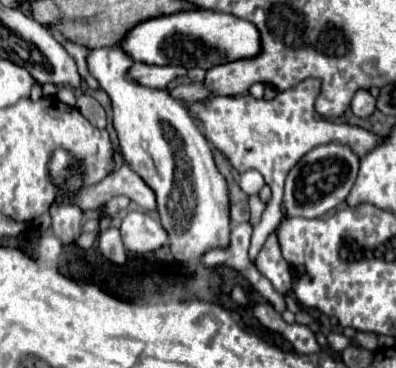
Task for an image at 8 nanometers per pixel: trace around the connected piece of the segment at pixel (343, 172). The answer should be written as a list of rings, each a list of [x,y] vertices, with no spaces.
[[[323,144],[307,152],[289,172],[285,180],[285,194],[283,194],[283,208],[287,216],[303,216],[303,218],[317,218],[325,212],[337,208],[349,194],[351,186],[355,184],[359,170],[359,160],[349,146],[343,144]]]

